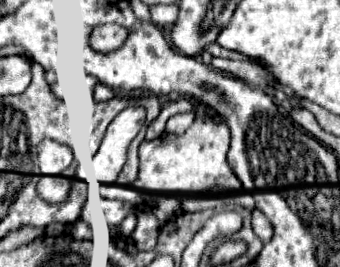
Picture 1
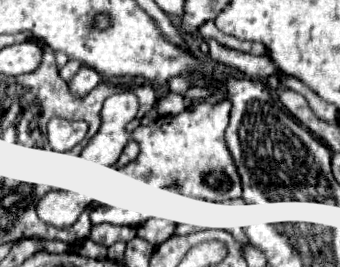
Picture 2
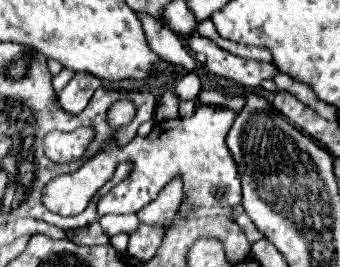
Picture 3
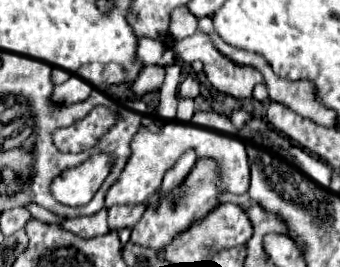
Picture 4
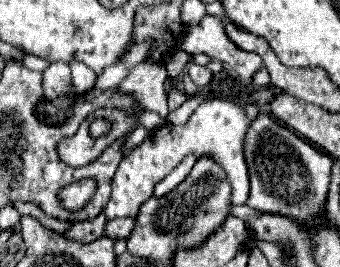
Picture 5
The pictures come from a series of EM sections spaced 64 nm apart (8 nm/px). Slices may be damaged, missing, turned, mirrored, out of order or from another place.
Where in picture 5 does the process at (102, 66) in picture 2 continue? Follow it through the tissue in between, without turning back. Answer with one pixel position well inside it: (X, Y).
(53, 15)

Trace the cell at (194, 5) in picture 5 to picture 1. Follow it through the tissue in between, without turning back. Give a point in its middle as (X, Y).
(163, 16)

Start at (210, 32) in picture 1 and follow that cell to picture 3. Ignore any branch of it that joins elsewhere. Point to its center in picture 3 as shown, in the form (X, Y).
(205, 0)

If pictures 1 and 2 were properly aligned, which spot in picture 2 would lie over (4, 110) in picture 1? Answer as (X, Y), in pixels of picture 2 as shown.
(16, 90)

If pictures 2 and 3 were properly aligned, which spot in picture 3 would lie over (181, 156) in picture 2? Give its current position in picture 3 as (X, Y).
(178, 166)

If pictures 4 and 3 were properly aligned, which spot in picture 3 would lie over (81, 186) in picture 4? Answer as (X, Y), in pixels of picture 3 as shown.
(76, 197)

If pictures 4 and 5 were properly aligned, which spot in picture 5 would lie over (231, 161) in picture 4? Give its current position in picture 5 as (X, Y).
(225, 174)

